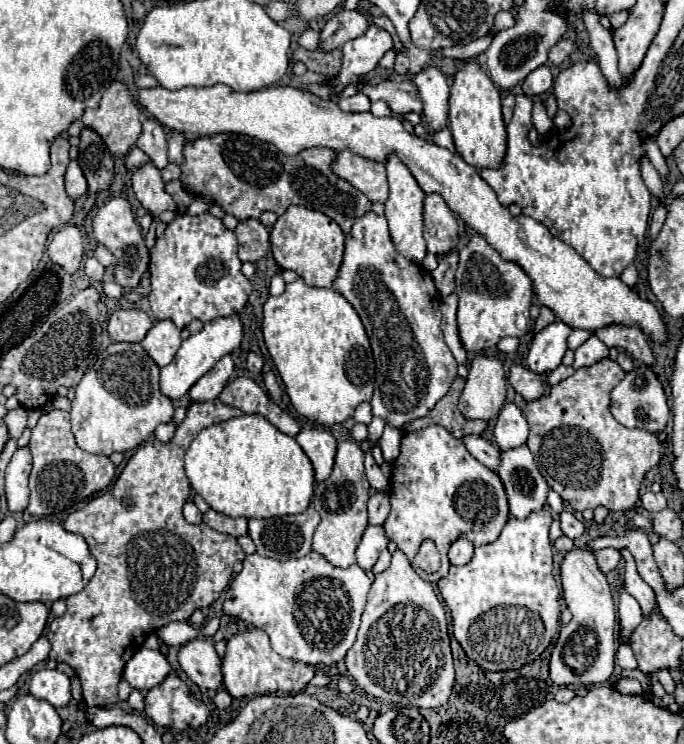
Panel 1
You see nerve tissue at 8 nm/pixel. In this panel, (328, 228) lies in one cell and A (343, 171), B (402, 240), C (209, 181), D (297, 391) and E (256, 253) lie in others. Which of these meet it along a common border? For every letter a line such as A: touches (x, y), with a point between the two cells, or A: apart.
A: apart
B: apart
C: touches (319, 211)
D: touches (312, 285)
E: touches (269, 238)

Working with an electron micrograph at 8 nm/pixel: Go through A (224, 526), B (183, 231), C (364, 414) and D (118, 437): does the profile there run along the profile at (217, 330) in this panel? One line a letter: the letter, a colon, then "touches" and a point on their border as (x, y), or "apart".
A: apart
B: touches (223, 315)
C: apart
D: touches (160, 389)

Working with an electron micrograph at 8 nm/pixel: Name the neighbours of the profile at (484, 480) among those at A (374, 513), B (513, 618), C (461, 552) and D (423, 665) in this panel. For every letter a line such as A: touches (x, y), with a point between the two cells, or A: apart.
A: touches (390, 507)
B: touches (497, 536)
C: touches (454, 541)
D: touches (419, 575)

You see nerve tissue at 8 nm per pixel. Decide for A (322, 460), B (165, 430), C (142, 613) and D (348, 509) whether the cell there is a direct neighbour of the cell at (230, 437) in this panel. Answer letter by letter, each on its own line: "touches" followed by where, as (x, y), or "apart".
A: touches (307, 457)
B: apart
C: touches (194, 439)
D: touches (312, 493)

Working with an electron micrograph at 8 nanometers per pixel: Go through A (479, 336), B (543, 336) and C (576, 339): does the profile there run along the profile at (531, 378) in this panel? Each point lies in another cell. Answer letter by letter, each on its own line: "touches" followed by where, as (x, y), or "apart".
A: apart
B: touches (530, 369)
C: apart

